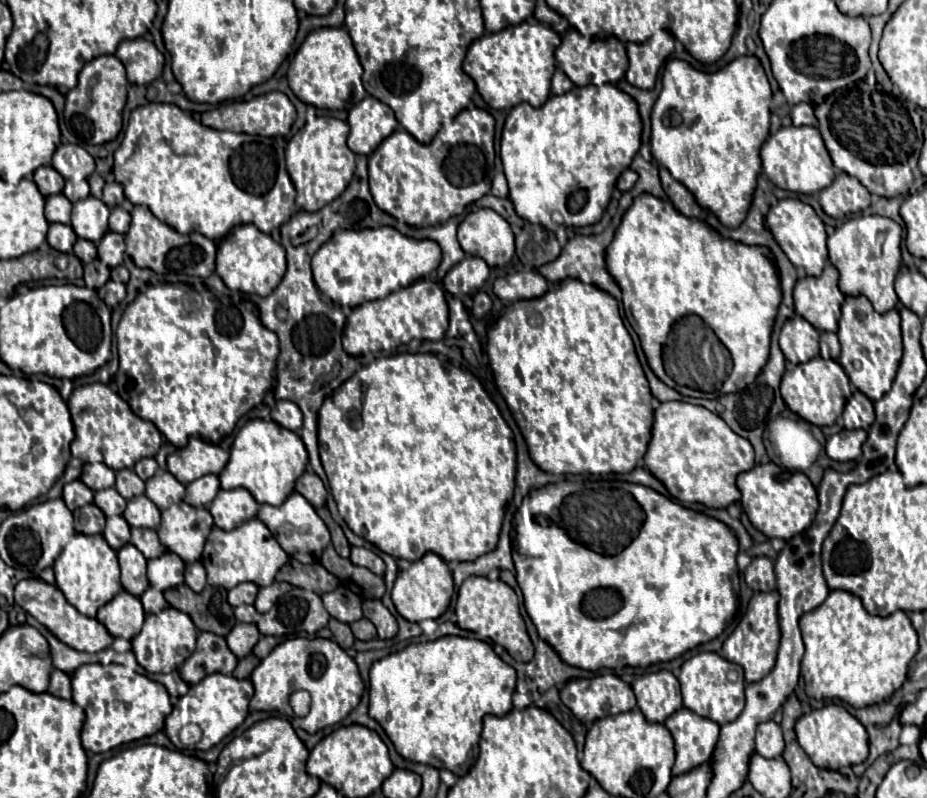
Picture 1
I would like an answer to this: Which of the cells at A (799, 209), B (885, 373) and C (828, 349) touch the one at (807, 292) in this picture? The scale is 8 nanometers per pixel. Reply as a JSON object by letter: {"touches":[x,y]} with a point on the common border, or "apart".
{"A":{"touches":[819,274]},"B":{"touches":[840,314]},"C":{"touches":[828,331]}}

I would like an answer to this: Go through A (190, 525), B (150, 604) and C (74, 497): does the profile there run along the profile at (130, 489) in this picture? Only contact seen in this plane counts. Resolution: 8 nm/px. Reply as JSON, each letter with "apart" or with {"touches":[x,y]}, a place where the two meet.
{"A":"apart","B":"apart","C":"apart"}

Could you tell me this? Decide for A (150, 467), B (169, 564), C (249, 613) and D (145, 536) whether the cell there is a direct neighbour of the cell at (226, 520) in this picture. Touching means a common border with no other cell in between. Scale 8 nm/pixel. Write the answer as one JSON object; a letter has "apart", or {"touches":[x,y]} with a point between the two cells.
{"A":"apart","B":"apart","C":"apart","D":"apart"}

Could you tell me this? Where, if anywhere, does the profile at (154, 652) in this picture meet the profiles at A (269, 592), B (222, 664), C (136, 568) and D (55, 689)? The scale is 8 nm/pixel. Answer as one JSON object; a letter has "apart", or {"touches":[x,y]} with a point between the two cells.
{"A":"apart","B":{"touches":[192,653]},"C":"apart","D":"apart"}

